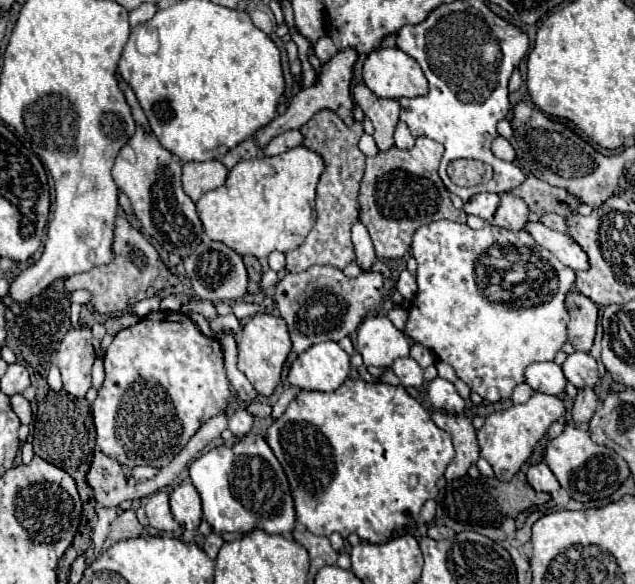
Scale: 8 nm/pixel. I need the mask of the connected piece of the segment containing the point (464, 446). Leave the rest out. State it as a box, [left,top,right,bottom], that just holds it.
[433,413,479,481]

